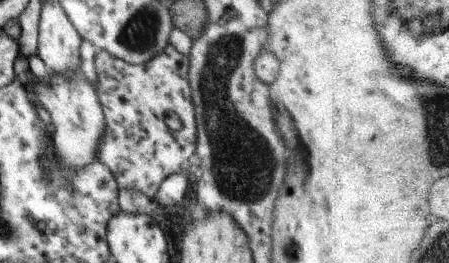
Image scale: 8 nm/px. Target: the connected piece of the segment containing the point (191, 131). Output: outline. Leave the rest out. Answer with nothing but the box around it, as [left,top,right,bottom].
[96,44,198,200]

